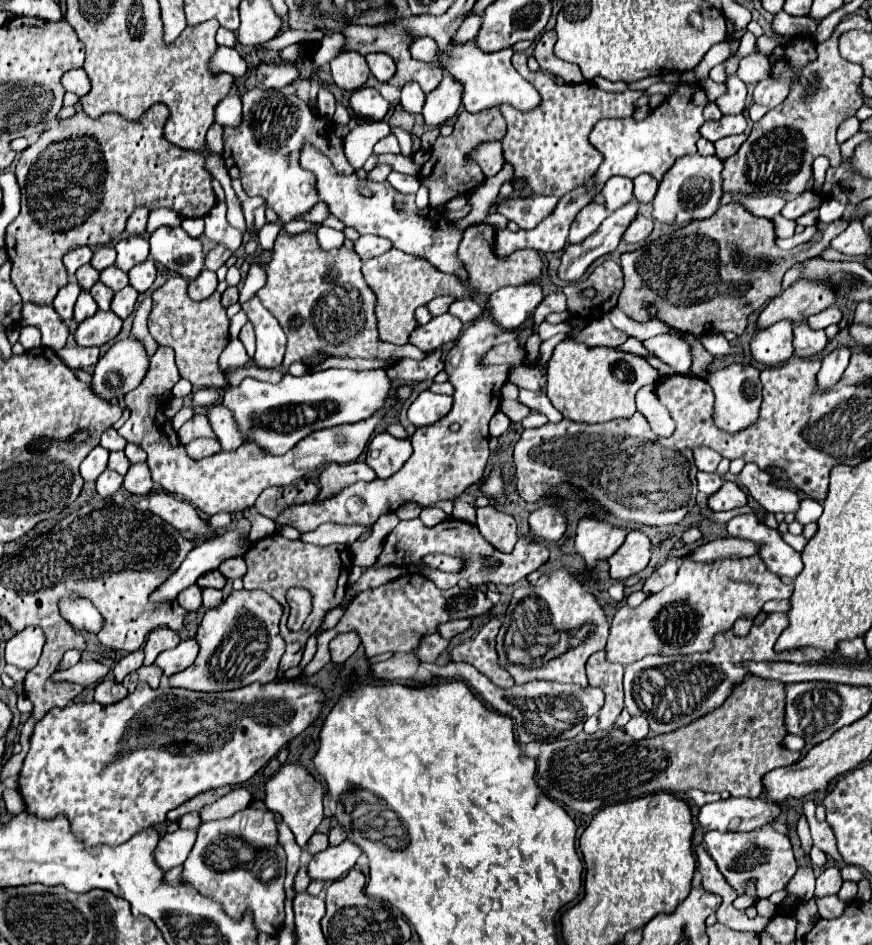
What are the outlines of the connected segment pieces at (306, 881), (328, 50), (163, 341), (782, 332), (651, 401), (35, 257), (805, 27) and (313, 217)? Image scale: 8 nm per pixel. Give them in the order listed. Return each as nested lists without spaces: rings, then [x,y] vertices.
[[[302,865],[300,869],[298,869],[298,875],[296,875],[296,881],[294,881],[294,889],[296,889],[296,893],[298,891],[306,891],[308,889],[308,885],[310,885],[310,877],[308,877],[308,869],[306,869],[306,865]]]
[[[334,31],[334,33],[326,33],[322,43],[320,43],[320,49],[314,53],[312,57],[312,63],[314,63],[314,71],[320,69],[324,63],[330,63],[334,59],[334,55],[338,55],[342,51],[342,45],[344,43],[344,37],[340,31]]]
[[[172,277],[152,293],[154,307],[148,319],[150,333],[158,345],[168,345],[176,351],[178,371],[184,379],[188,379],[194,385],[194,389],[202,387],[224,389],[228,383],[218,365],[218,357],[230,340],[230,321],[226,307],[221,303],[221,293],[216,291],[210,299],[196,303],[188,297],[186,287],[188,287],[186,279]]]
[[[780,321],[768,329],[756,331],[750,341],[752,357],[764,365],[780,365],[792,355],[792,323]]]
[[[656,385],[642,387],[638,391],[638,395],[636,395],[636,403],[638,403],[638,411],[648,419],[650,427],[658,435],[674,433],[674,421],[670,419],[668,409],[658,401],[658,397],[656,397]]]
[[[156,103],[152,109],[148,109],[144,113],[144,117],[140,121],[136,121],[136,123],[134,121],[126,121],[126,119],[122,119],[116,113],[106,113],[106,115],[100,115],[100,117],[92,119],[82,109],[78,109],[74,117],[62,119],[60,125],[56,129],[52,129],[52,131],[44,131],[40,135],[40,139],[32,147],[28,147],[26,151],[20,153],[20,159],[18,159],[18,165],[16,165],[16,179],[18,179],[18,185],[22,189],[22,211],[8,225],[8,231],[6,231],[6,253],[8,253],[8,259],[12,263],[12,283],[16,285],[22,301],[34,301],[38,305],[52,303],[56,293],[68,283],[68,273],[66,273],[66,267],[62,263],[64,253],[68,253],[70,249],[82,247],[82,245],[106,245],[108,241],[120,237],[120,233],[126,227],[128,217],[132,215],[132,211],[136,207],[150,207],[150,209],[168,207],[168,209],[180,213],[180,217],[204,217],[214,207],[216,197],[214,197],[214,191],[212,191],[212,185],[210,185],[212,177],[204,169],[204,157],[200,153],[196,153],[196,151],[184,151],[184,149],[168,143],[164,139],[164,123],[166,123],[166,119],[168,119],[168,109],[166,109],[166,105],[160,105],[160,103]]]
[[[780,11],[772,19],[772,29],[774,29],[774,33],[778,33],[782,37],[794,37],[794,35],[802,35],[804,31],[814,33],[816,31],[814,23],[816,21],[814,19],[810,21],[810,17],[790,17],[788,13]]]
[[[320,201],[320,203],[314,205],[314,209],[312,209],[308,215],[304,215],[304,221],[308,221],[308,223],[322,223],[322,219],[324,219],[328,213],[330,213],[328,207]]]

